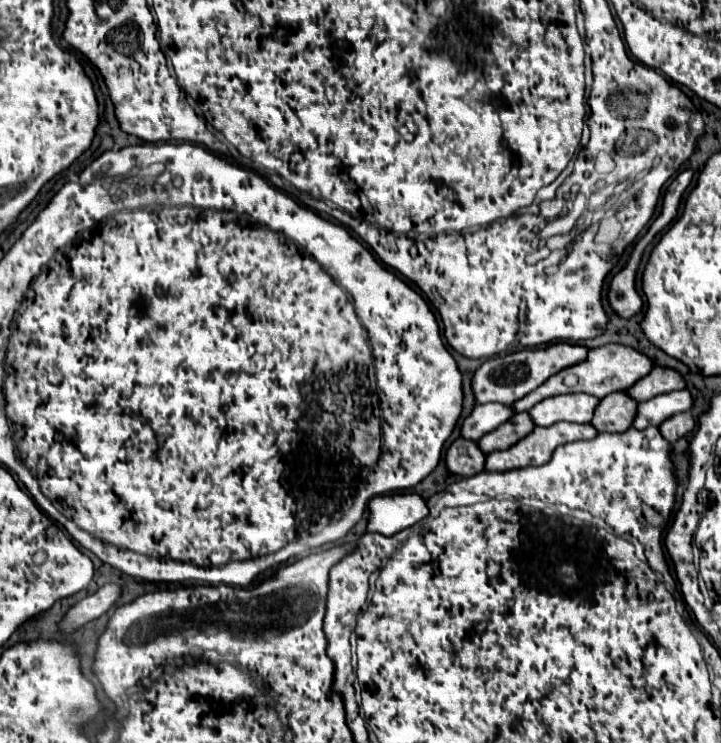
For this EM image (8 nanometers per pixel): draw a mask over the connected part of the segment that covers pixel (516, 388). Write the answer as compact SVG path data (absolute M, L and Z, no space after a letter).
M557 342L545 348L535 348L535 350L517 350L509 352L505 356L491 358L483 362L483 366L475 372L473 376L473 390L475 390L475 400L477 404L485 402L501 402L501 404L513 404L539 388L545 380L549 380L553 374L579 364L587 358L589 348L579 346L579 344L569 344L569 342Z

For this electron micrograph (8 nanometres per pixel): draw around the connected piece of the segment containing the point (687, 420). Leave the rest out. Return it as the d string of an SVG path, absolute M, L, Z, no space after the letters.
M681 412L681 414L671 416L669 420L665 420L663 426L659 426L659 430L663 432L663 436L669 442L677 442L679 438L687 436L695 426L697 426L697 422L695 422L693 414L691 412Z

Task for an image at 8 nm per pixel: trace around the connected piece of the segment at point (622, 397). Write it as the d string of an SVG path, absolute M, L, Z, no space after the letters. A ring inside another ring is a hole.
M613 392L601 400L591 424L599 428L599 432L623 432L633 426L637 406L639 402L627 392Z

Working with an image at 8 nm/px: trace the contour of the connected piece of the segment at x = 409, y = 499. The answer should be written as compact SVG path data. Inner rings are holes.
M419 494L377 496L371 500L369 510L371 516L367 530L379 532L383 536L393 536L429 514L425 498Z

